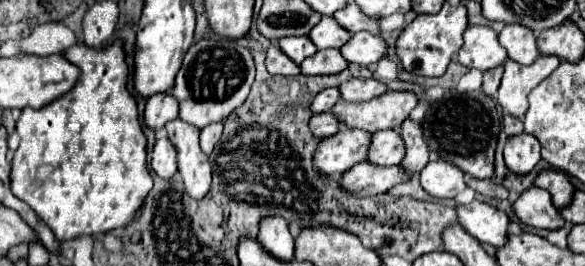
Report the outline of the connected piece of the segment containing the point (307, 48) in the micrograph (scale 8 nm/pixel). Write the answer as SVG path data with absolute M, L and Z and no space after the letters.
M284 37L284 39L278 39L278 47L296 65L300 65L306 57L310 57L310 55L314 55L318 51L316 45L308 37Z

